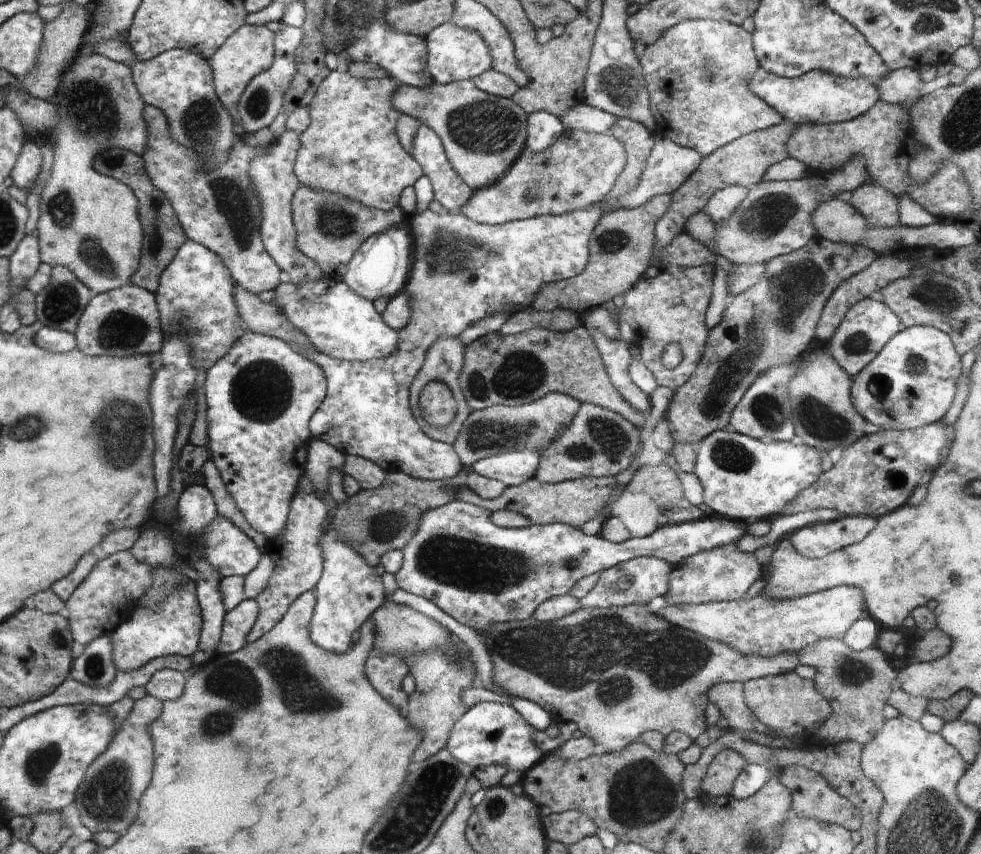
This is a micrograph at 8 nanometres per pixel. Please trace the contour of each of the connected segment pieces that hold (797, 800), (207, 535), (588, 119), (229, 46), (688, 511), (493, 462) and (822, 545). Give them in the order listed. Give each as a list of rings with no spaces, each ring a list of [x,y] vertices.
[[[788,765],[781,775],[781,783],[791,790],[791,812],[805,817],[814,817],[825,823],[834,823],[850,832],[858,831],[861,827],[861,810],[853,805],[844,795],[832,788],[828,781],[818,774],[802,765]]]
[[[217,514],[211,524],[203,530],[203,535],[199,536],[197,542],[203,547],[203,557],[221,577],[236,575],[245,578],[262,558],[258,544],[239,526],[231,523],[231,520],[226,517],[220,517],[220,514]]]
[[[580,103],[573,106],[568,112],[562,113],[559,119],[566,129],[600,134],[607,132],[618,118],[599,108]]]
[[[245,23],[223,46],[211,57],[208,62],[211,64],[211,70],[214,75],[214,84],[216,95],[219,96],[220,102],[231,112],[232,119],[235,120],[236,135],[240,137],[246,133],[242,130],[238,122],[238,110],[236,104],[240,96],[250,83],[261,73],[271,69],[275,63],[275,34],[265,25],[255,26]]]
[[[666,462],[639,468],[630,486],[634,492],[646,493],[652,498],[660,512],[669,518],[669,524],[681,525],[702,519],[702,510],[686,500],[676,472]]]
[[[548,447],[539,449],[538,451],[520,450],[492,455],[486,457],[485,459],[480,459],[478,462],[475,462],[473,465],[471,465],[470,468],[472,471],[476,472],[476,474],[503,482],[508,487],[510,485],[519,485],[535,476],[535,473],[539,468],[540,456],[543,454],[546,448]]]
[[[842,516],[829,523],[818,523],[794,531],[790,539],[800,554],[819,559],[860,542],[876,524],[877,519],[871,516]]]

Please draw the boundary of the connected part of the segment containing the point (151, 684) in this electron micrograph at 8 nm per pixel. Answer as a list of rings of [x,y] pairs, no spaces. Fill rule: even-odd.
[[[172,669],[155,672],[145,684],[147,694],[161,701],[173,701],[180,698],[187,679],[185,673]]]

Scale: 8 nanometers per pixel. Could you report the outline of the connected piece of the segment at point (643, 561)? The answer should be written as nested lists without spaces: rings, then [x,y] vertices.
[[[636,557],[631,561],[613,566],[606,573],[600,574],[598,582],[590,592],[579,600],[581,607],[609,609],[625,607],[631,604],[647,605],[654,598],[664,597],[668,592],[669,572],[675,566],[658,557]]]

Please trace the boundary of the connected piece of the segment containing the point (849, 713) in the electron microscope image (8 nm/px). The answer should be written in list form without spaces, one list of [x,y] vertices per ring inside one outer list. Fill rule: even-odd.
[[[842,638],[822,639],[815,645],[805,646],[797,652],[799,664],[806,664],[816,670],[814,682],[816,690],[821,691],[824,698],[832,704],[834,715],[827,718],[820,727],[815,730],[813,741],[815,744],[832,744],[842,740],[856,741],[865,745],[870,742],[882,729],[886,722],[882,709],[889,702],[892,681],[897,678],[897,669],[892,665],[892,658],[877,645],[866,650],[855,651],[849,649]]]

